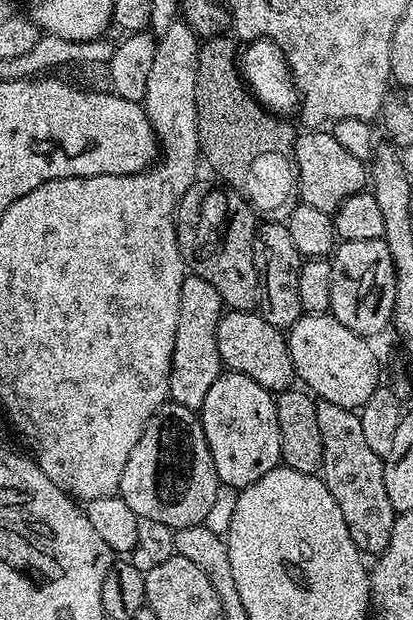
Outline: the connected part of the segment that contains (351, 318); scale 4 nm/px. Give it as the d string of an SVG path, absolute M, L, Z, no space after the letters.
M342 240L334 247L330 258L332 268L332 304L329 313L333 314L344 328L363 336L378 334L391 325L394 317L394 301L396 300L396 272L392 264L392 252L388 252L385 240Z

